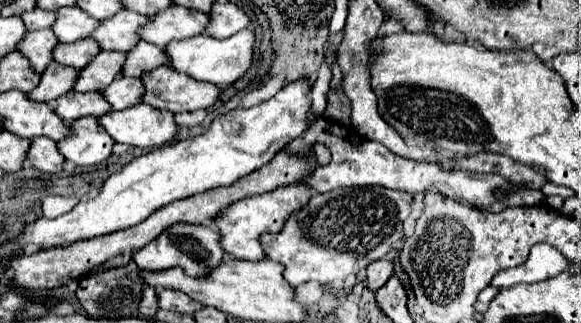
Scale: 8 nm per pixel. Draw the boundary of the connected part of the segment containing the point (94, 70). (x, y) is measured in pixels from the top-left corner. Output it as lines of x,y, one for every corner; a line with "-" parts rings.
101,51
85,69
81,69
81,77
77,77
77,85
73,91
101,91
115,77
121,75
121,65
125,61
125,53
117,51

